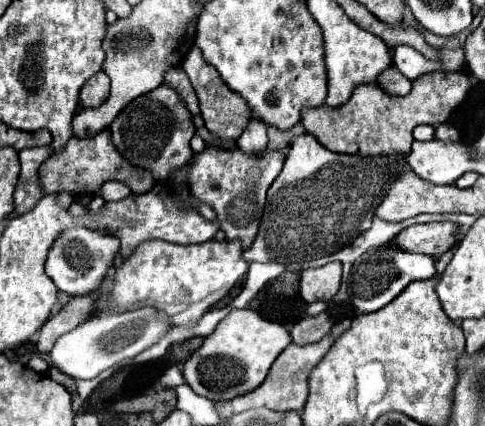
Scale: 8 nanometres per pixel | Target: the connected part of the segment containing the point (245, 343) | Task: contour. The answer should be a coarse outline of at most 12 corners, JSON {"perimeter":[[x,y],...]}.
{"perimeter":[[231,311],[187,359],[197,395],[231,401],[265,381],[293,339]]}

